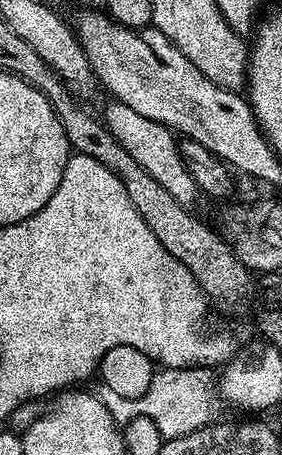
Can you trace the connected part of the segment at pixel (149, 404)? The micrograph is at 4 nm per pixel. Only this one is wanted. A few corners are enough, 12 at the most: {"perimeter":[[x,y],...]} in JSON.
{"perimeter":[[158,369],[141,398],[100,391],[118,424],[164,439],[210,425],[208,369]]}

